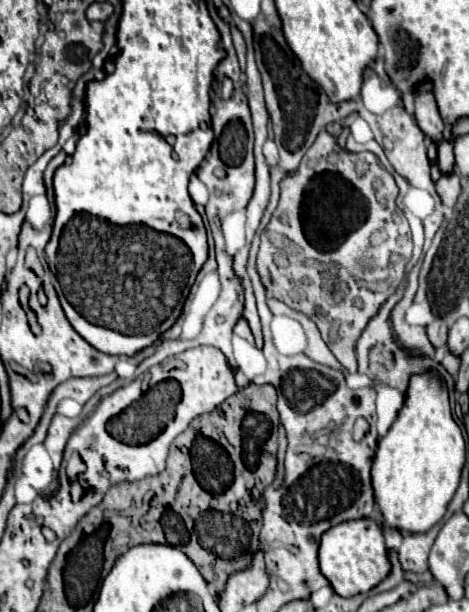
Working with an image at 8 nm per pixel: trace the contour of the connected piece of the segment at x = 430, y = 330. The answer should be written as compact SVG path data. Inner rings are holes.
M445 318L433 320L433 322L425 328L425 332L427 332L427 338L429 338L429 342L433 344L433 348L443 346L445 340L447 340L447 324L445 324Z

